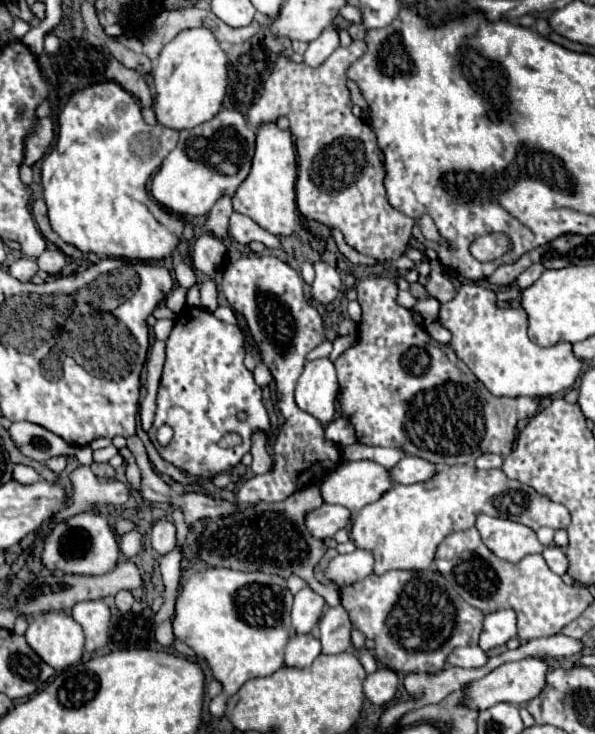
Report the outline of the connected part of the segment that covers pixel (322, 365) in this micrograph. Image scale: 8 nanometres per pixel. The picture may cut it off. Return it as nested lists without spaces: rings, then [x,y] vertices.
[[[330,359],[308,361],[302,375],[298,377],[298,383],[296,383],[296,405],[302,411],[316,417],[326,427],[336,415],[336,409],[334,409],[336,393],[338,393],[338,381],[336,381],[336,369],[334,369],[332,361]]]

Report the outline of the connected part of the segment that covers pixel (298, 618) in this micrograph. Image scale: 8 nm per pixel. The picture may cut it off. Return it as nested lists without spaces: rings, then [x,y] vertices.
[[[310,587],[300,589],[294,595],[294,607],[292,607],[292,627],[296,633],[308,633],[320,619],[324,607],[324,599],[312,591]]]

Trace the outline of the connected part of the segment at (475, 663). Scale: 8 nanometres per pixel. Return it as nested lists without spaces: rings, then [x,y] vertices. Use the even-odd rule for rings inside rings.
[[[458,647],[448,657],[448,665],[456,667],[482,667],[486,661],[488,655],[480,647]]]

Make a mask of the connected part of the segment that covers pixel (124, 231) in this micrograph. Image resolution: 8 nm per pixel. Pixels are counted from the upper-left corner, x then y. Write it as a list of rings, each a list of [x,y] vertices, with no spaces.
[[[114,81],[76,91],[58,115],[58,143],[54,143],[50,153],[42,159],[42,187],[52,229],[62,241],[82,253],[136,261],[162,261],[170,257],[178,247],[186,223],[180,215],[152,199],[148,181],[176,143],[178,131],[162,125],[146,125],[136,99]]]

